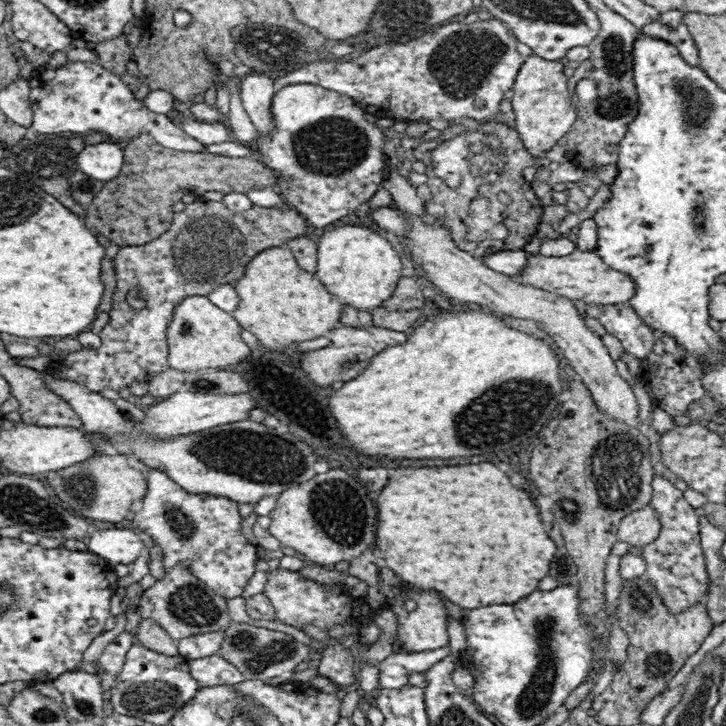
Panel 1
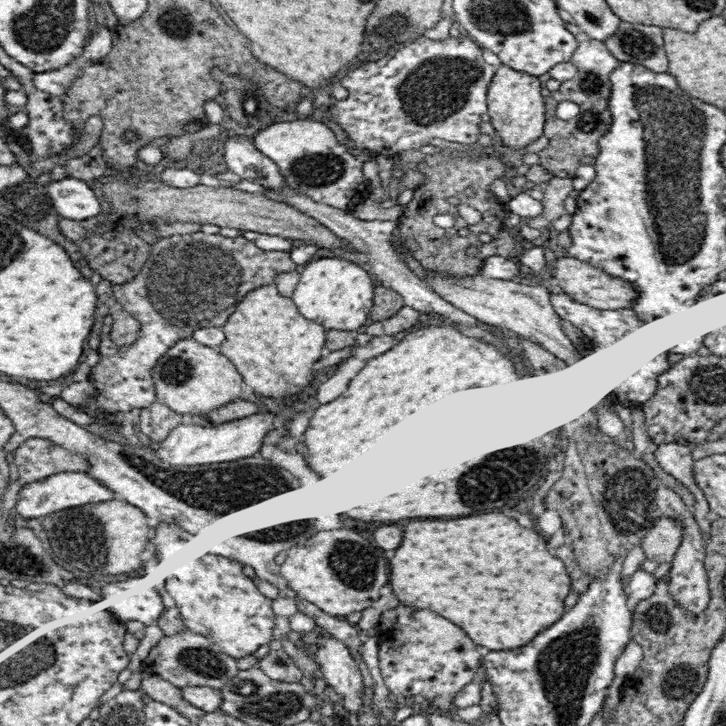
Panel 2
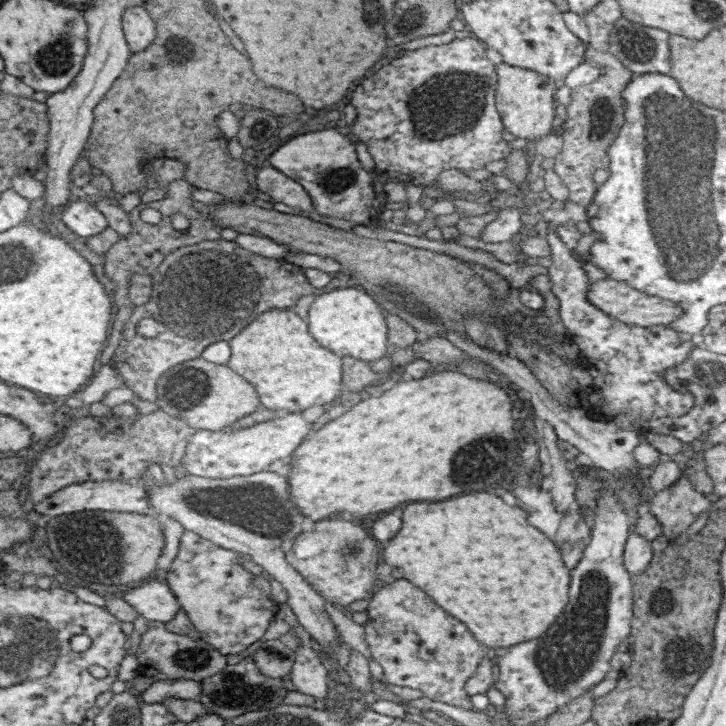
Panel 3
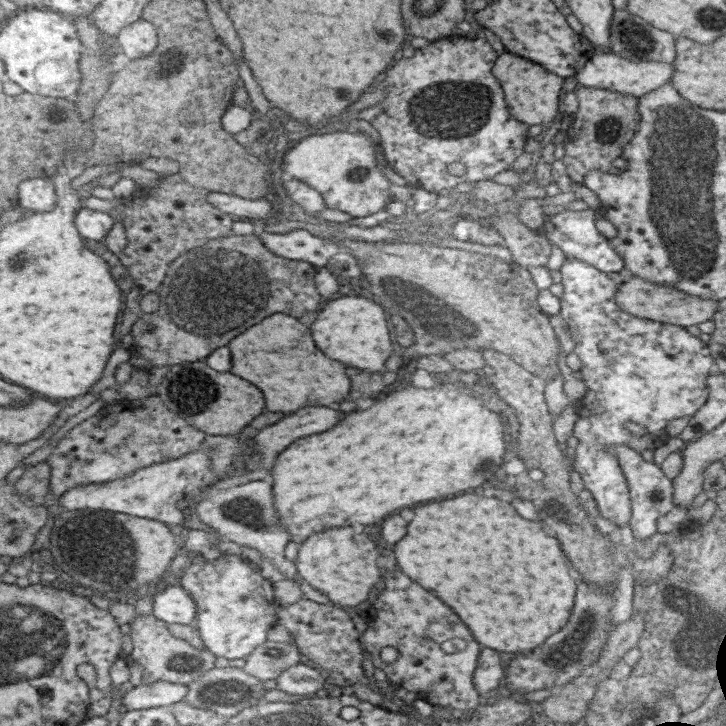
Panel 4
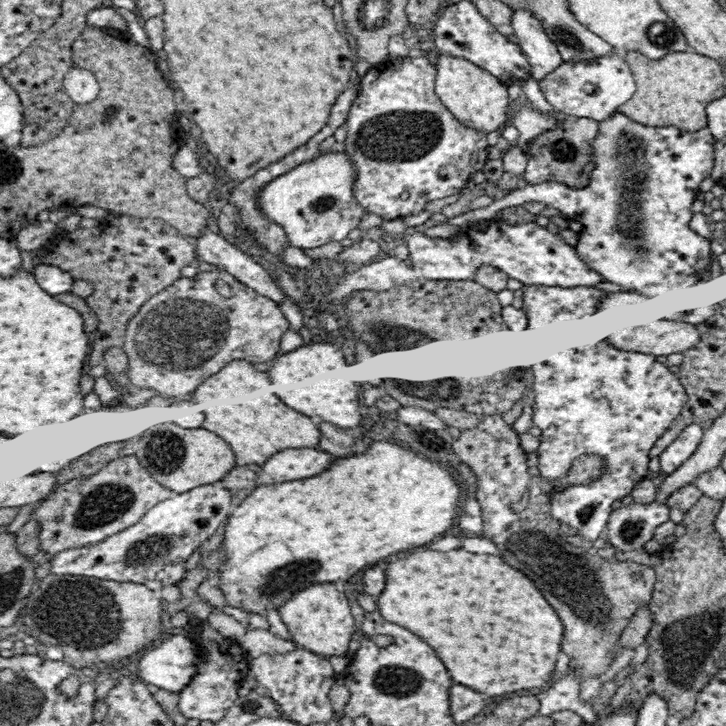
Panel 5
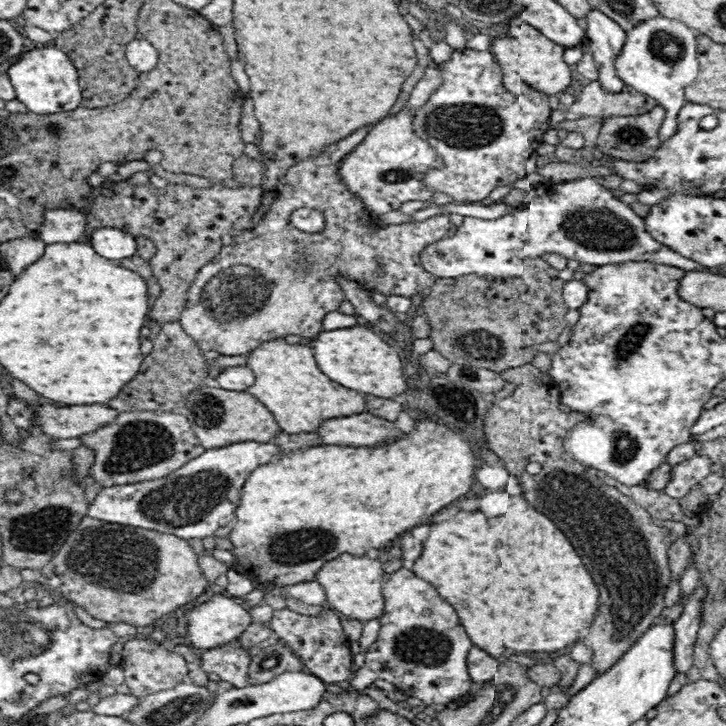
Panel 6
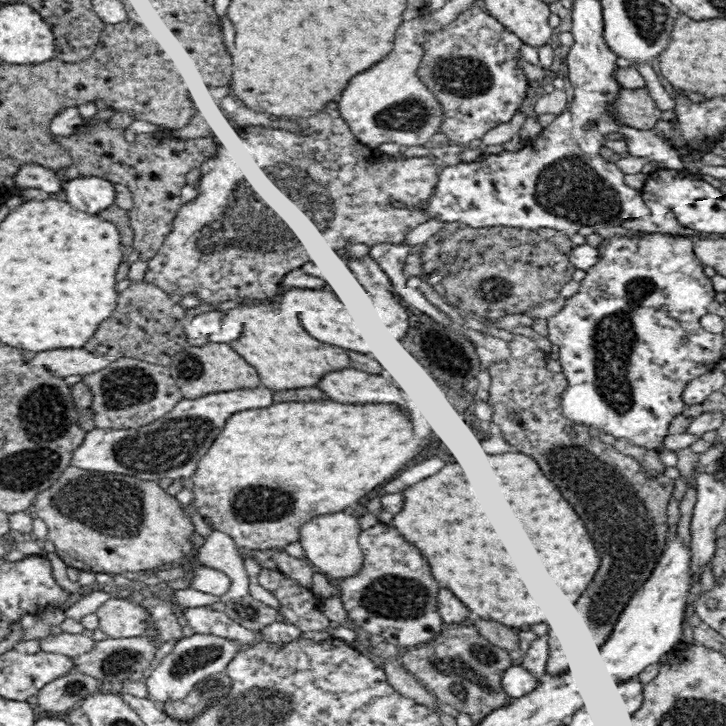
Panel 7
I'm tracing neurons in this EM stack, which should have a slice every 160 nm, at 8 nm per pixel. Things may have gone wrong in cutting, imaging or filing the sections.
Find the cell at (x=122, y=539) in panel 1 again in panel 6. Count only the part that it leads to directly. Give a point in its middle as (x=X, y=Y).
(x=221, y=620)

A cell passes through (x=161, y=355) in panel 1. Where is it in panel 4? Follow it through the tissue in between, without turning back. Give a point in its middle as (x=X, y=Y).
(x=212, y=292)

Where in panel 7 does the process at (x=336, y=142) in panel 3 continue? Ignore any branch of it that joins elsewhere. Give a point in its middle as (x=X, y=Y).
(x=388, y=104)

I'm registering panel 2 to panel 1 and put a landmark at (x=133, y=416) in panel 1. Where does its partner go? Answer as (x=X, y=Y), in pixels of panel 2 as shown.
(x=123, y=456)

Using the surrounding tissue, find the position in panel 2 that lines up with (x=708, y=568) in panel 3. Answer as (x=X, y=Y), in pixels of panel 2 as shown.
(x=714, y=579)

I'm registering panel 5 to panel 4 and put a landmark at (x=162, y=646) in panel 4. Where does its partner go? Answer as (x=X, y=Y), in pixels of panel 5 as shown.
(x=140, y=705)

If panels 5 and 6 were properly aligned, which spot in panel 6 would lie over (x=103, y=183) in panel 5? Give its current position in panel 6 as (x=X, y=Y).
(x=157, y=147)

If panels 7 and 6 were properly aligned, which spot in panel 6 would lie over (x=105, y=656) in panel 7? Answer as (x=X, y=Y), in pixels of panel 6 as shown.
(x=133, y=712)

